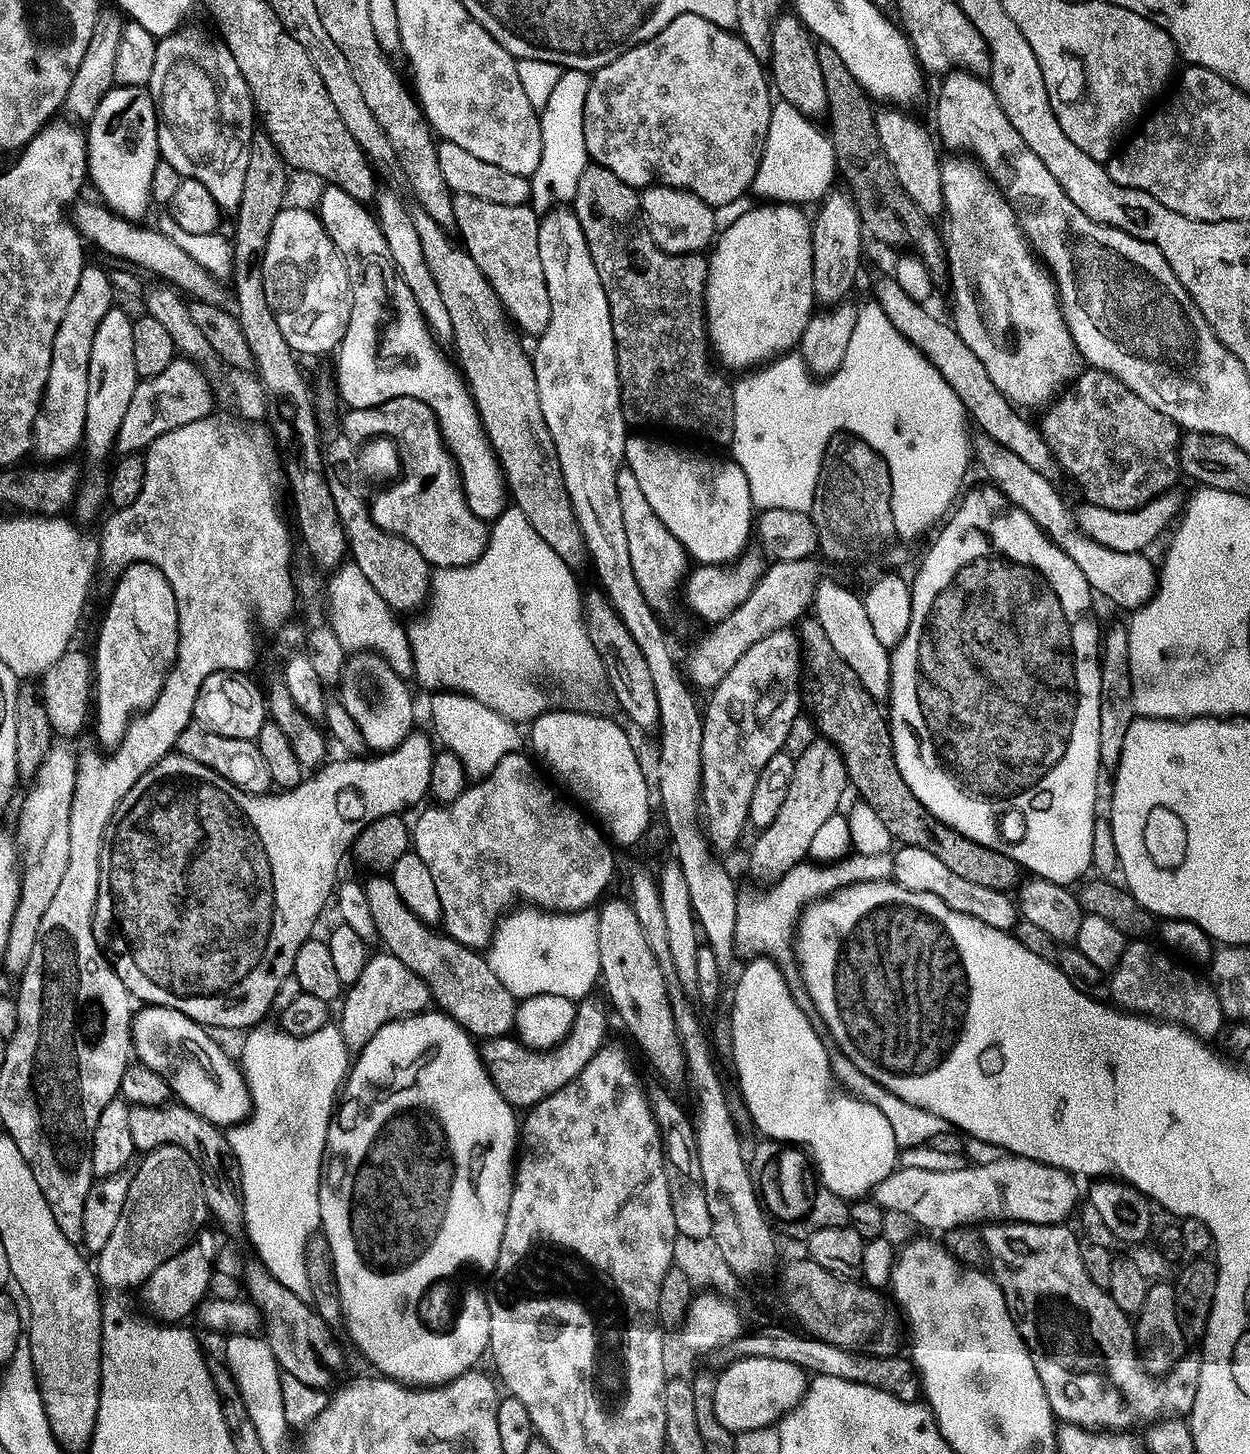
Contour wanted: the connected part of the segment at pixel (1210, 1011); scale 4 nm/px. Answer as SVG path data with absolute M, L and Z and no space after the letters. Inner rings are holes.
M1144 940L1129 941L1121 952L1119 962L1111 971L1108 978L1108 991L1112 994L1112 1001L1119 1009L1130 1014L1141 1014L1154 1016L1163 1012L1163 1016L1167 1021L1181 1024L1187 1028L1193 1035L1197 1035L1200 1039L1211 1040L1224 1024L1219 1000L1216 996L1214 986L1204 977L1200 978L1192 971L1176 964L1172 959L1168 958L1165 951L1156 950L1154 947L1146 944Z

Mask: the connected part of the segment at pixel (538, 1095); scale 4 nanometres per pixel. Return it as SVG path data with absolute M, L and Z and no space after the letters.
M590 996L581 999L576 1004L574 1022L566 1038L553 1048L529 1049L519 1039L509 1035L481 1041L478 1048L481 1064L509 1105L518 1110L531 1108L550 1094L556 1093L562 1086L568 1085L582 1072L594 1054L601 1050L605 1043L605 1005L593 998Z

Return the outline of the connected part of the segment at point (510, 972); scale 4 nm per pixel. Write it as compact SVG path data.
M520 906L517 912L509 911L495 925L491 941L486 948L486 959L500 982L515 998L554 994L576 1002L589 995L592 976L597 975L596 934L599 915L590 908L580 911L549 911L535 906Z

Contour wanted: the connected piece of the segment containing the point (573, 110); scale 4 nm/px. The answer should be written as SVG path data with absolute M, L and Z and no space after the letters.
M561 73L557 85L550 92L550 98L539 111L538 119L543 148L539 166L535 168L530 178L530 206L535 210L537 217L544 217L557 203L571 203L577 192L578 179L581 178L585 166L590 162L584 136L584 106L588 81L589 79L582 74Z

